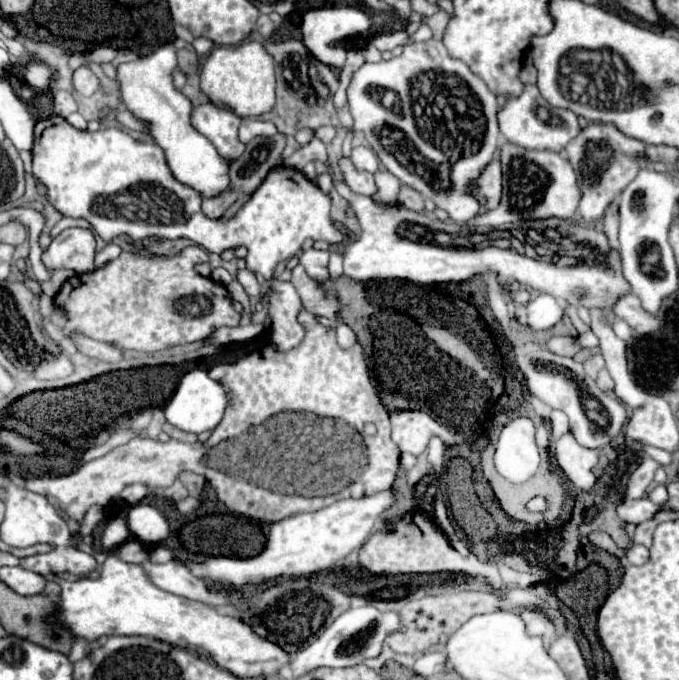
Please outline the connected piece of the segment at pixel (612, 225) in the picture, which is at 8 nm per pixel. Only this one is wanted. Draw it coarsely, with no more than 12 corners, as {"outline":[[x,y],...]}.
{"outline":[[611,204],[605,216],[605,234],[609,244],[619,248],[619,214]]}

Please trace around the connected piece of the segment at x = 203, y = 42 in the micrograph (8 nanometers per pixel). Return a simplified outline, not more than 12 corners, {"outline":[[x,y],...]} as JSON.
{"outline":[[195,38],[193,50],[199,60],[205,58],[213,48],[207,38]]}

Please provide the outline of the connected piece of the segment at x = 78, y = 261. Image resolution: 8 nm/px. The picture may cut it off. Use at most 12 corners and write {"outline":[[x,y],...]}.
{"outline":[[67,228],[43,250],[49,272],[95,270],[97,242],[85,228]]}

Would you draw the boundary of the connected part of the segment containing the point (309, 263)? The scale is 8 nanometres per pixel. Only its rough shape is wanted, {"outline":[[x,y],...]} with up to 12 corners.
{"outline":[[303,250],[305,272],[323,282],[329,278],[327,250]]}

